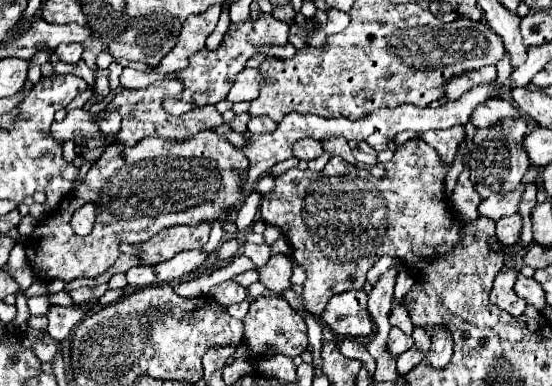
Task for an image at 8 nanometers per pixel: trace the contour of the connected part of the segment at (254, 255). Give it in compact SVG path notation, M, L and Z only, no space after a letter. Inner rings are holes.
M245 243L245 247L243 247L243 255L247 255L257 267L263 267L263 265L269 261L269 257L271 257L271 247L269 247L267 243L263 243L263 245Z

